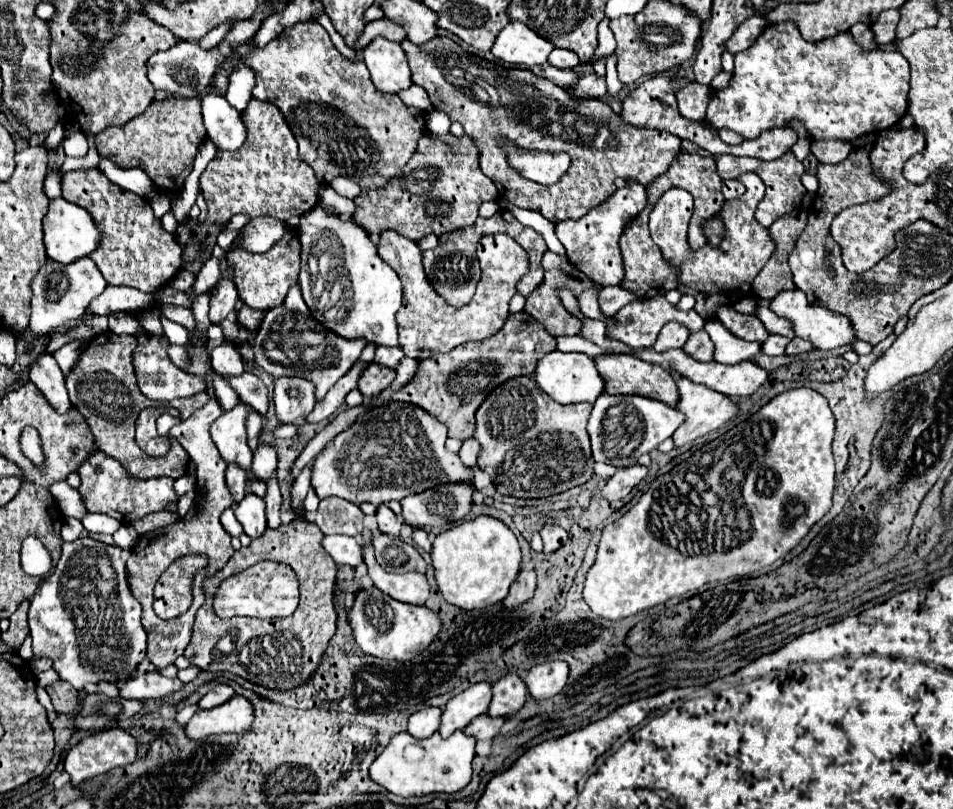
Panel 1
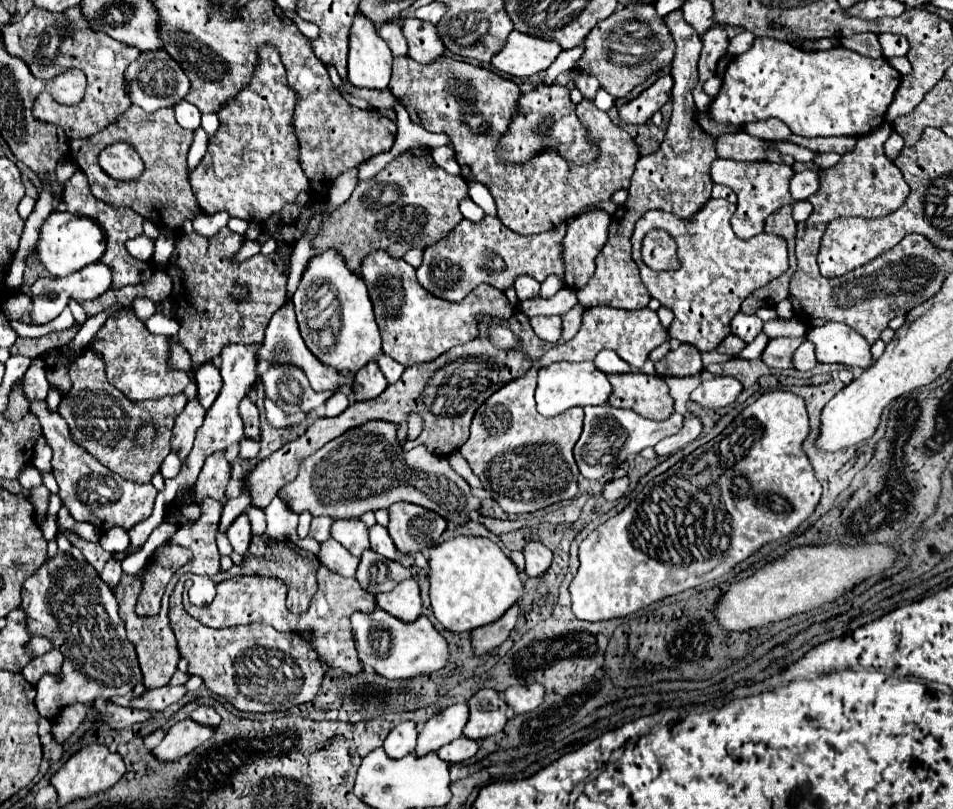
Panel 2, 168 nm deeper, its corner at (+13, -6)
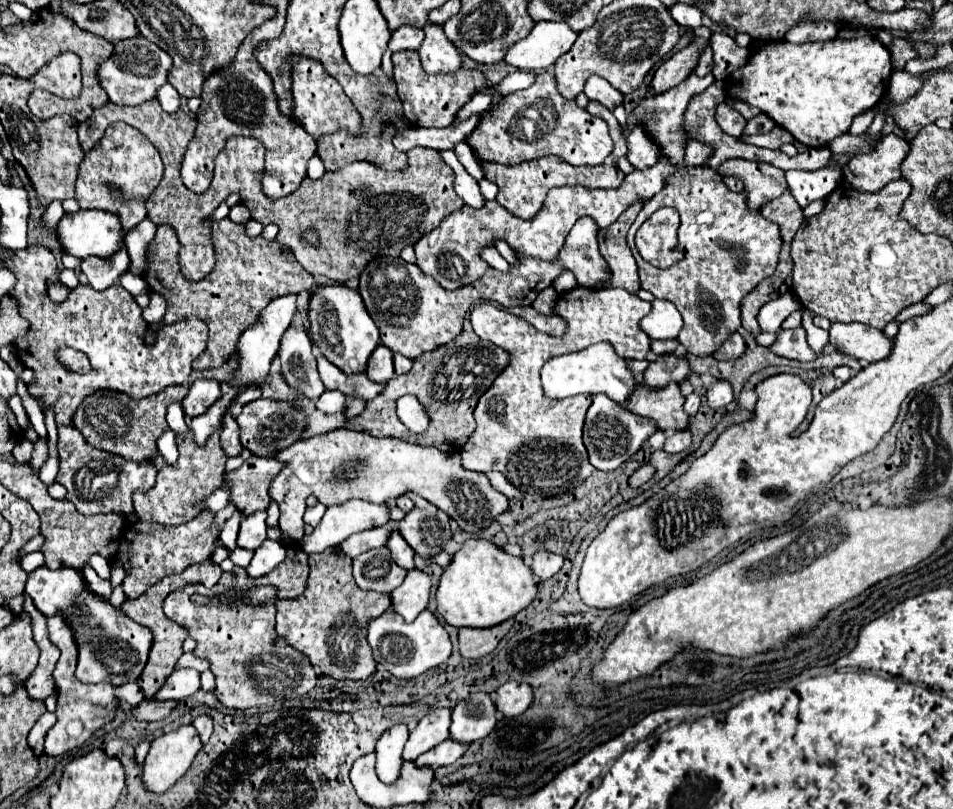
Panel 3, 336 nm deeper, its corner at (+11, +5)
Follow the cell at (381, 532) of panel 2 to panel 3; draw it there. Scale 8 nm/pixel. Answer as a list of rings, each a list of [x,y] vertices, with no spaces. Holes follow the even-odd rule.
[[[394,530],[394,532],[388,536],[386,548],[390,550],[392,560],[394,560],[398,566],[402,566],[402,568],[406,568],[406,570],[412,570],[412,568],[414,568],[412,548],[404,542],[404,538],[400,538],[400,532]]]

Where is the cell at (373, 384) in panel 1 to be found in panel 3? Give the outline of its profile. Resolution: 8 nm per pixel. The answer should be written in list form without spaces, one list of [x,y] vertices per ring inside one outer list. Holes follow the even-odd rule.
[[[378,344],[376,350],[372,352],[372,356],[370,356],[370,360],[368,360],[366,376],[368,376],[372,382],[380,382],[380,384],[386,384],[386,382],[394,376],[392,352],[390,352],[384,344]]]

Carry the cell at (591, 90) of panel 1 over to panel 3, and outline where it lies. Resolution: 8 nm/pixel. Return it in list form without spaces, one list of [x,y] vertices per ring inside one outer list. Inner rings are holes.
[[[540,72],[530,88],[504,96],[492,112],[486,112],[480,118],[466,142],[482,160],[498,164],[520,164],[554,154],[572,166],[594,166],[602,164],[612,152],[608,124],[588,114],[576,100],[564,98],[556,90],[554,76],[548,72]]]

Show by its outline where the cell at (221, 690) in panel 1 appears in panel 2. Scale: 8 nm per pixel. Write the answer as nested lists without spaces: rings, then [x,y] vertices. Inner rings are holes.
[[[198,707],[196,711],[192,711],[192,715],[190,715],[190,719],[194,719],[196,723],[200,723],[200,725],[206,725],[206,727],[212,727],[212,729],[216,729],[218,727],[218,723],[220,723],[220,715],[212,709],[212,707]]]

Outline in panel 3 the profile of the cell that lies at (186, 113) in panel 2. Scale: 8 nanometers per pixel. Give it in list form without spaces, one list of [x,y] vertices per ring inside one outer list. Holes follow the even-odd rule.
[[[164,84],[164,86],[158,90],[158,96],[156,96],[156,98],[160,100],[162,108],[164,108],[166,112],[170,112],[170,114],[182,108],[182,106],[180,106],[180,94],[178,94],[178,90],[176,90],[172,84]]]

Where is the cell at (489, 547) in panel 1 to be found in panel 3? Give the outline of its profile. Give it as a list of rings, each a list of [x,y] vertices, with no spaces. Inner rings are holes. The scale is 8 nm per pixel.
[[[470,538],[462,542],[460,550],[452,554],[452,562],[440,576],[436,590],[438,612],[442,618],[456,628],[488,628],[496,626],[522,608],[526,608],[536,596],[536,582],[532,570],[522,558],[506,554],[500,546],[490,540]]]

